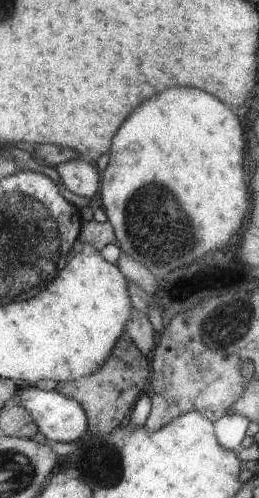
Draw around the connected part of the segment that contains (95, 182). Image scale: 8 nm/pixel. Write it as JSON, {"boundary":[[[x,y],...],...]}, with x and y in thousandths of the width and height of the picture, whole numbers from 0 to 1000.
{"boundary":[[[274,319],[212,337],[243,371],[282,390],[351,400],[382,384],[382,347],[347,321]]]}

